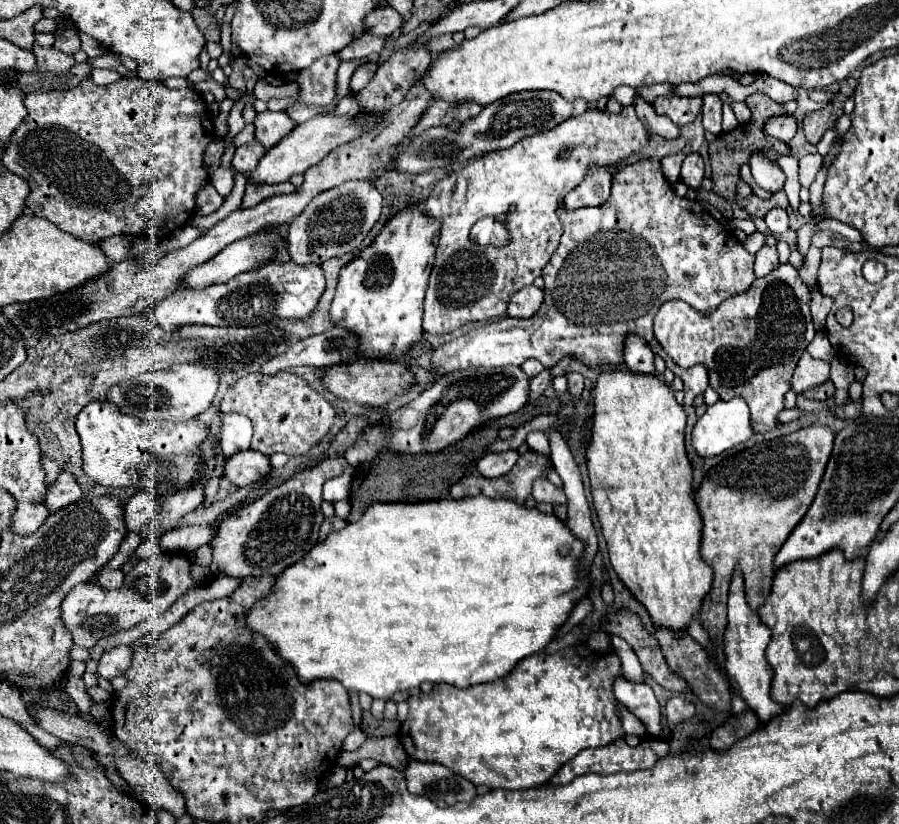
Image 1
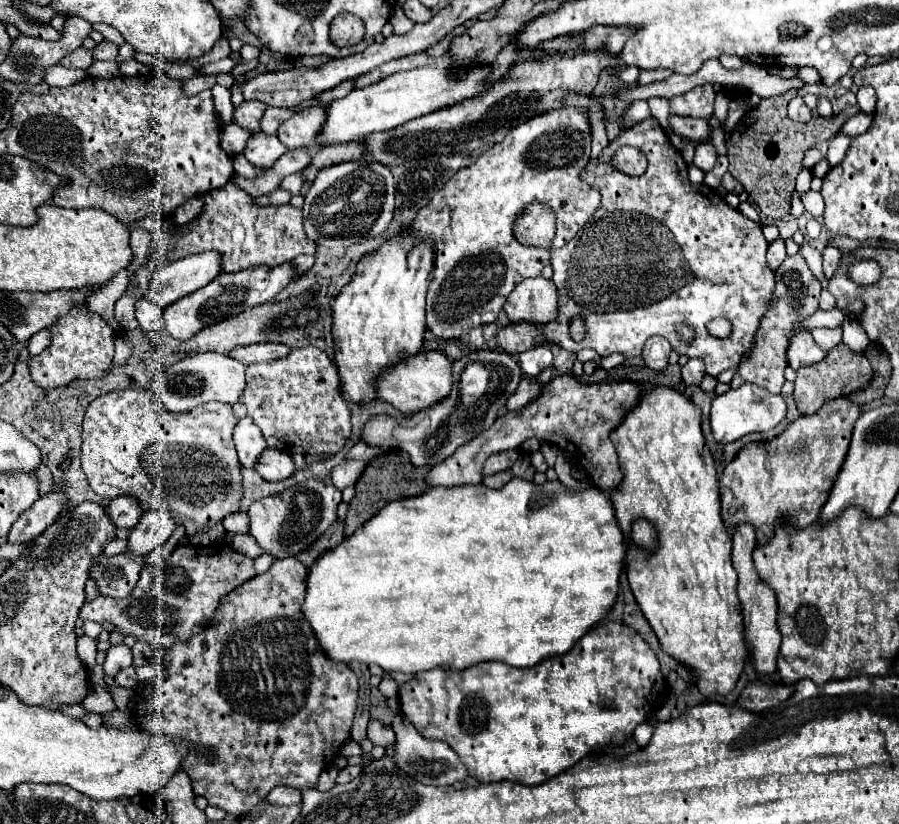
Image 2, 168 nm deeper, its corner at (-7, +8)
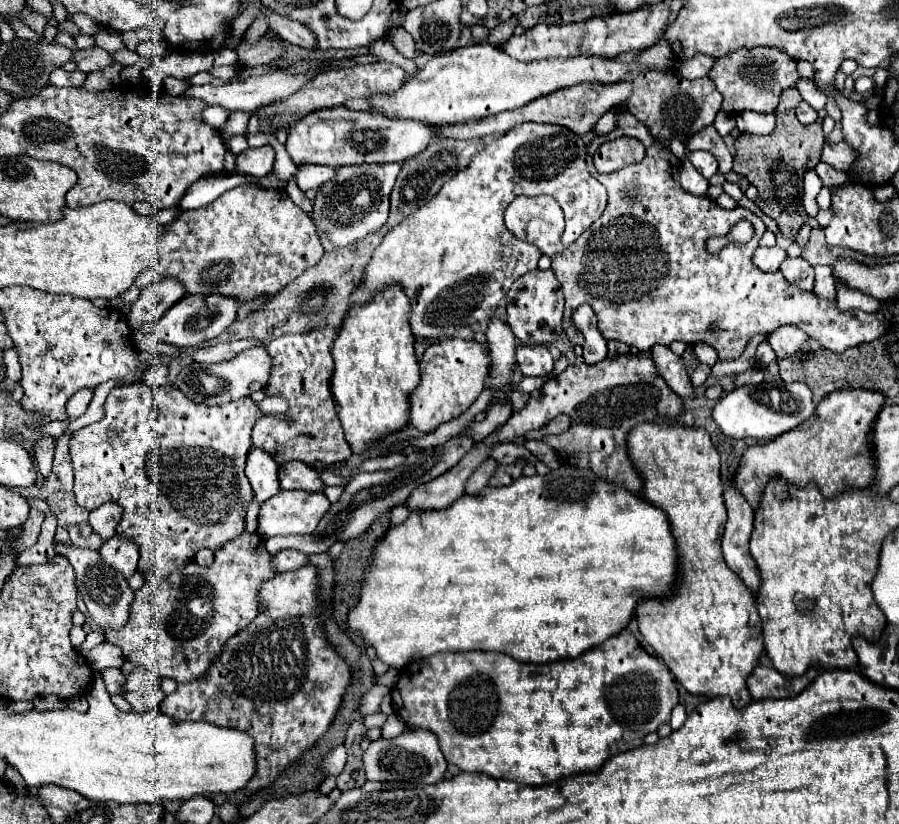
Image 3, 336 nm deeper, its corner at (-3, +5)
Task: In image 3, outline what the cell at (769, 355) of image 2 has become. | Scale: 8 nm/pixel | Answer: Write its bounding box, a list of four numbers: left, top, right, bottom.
[781,257,815,291]

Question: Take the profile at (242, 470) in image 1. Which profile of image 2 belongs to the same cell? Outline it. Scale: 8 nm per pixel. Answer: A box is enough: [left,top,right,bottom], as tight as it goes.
[255,448,297,482]

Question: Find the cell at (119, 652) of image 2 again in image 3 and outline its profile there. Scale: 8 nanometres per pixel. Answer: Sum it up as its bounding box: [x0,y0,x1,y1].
[101,667,125,695]

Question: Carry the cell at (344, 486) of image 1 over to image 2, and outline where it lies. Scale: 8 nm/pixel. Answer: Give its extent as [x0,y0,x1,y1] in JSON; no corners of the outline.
[331,460,365,490]

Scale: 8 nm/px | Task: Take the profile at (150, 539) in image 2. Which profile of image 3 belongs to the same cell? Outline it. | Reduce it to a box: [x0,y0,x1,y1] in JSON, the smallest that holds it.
[99,537,139,579]

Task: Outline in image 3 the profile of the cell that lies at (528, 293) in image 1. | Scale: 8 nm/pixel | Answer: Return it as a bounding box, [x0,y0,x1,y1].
[507,269,563,345]

